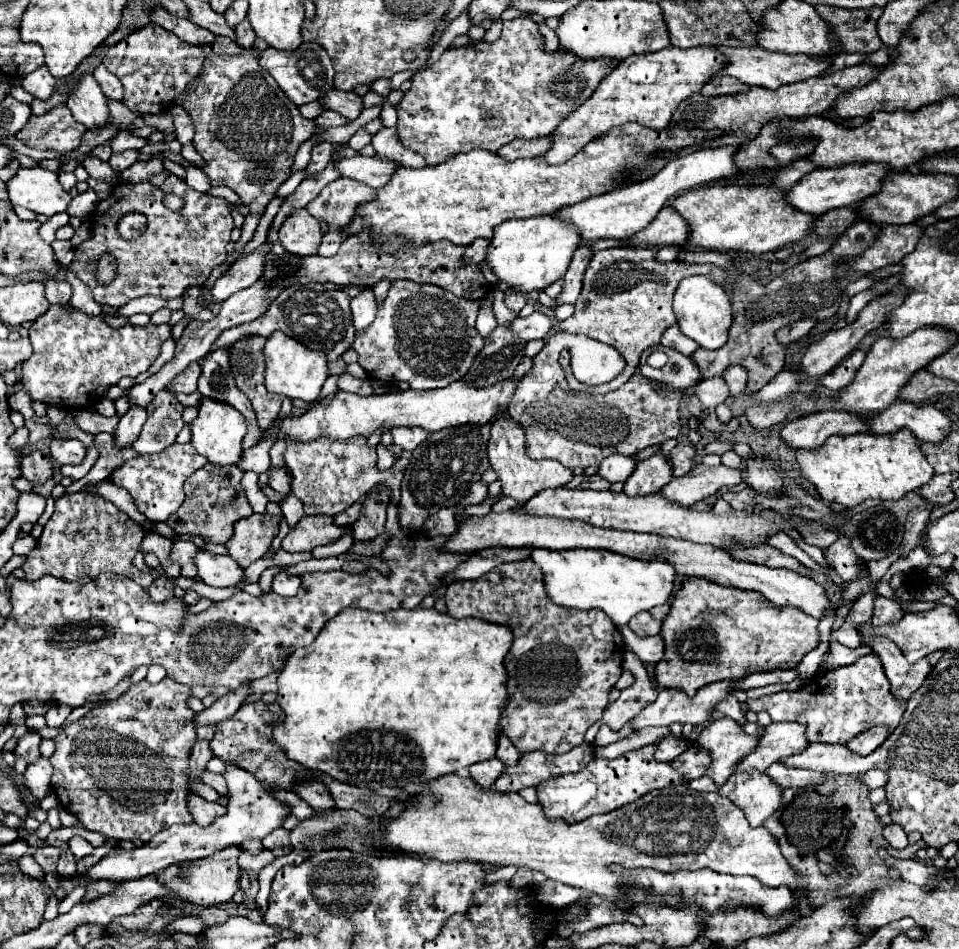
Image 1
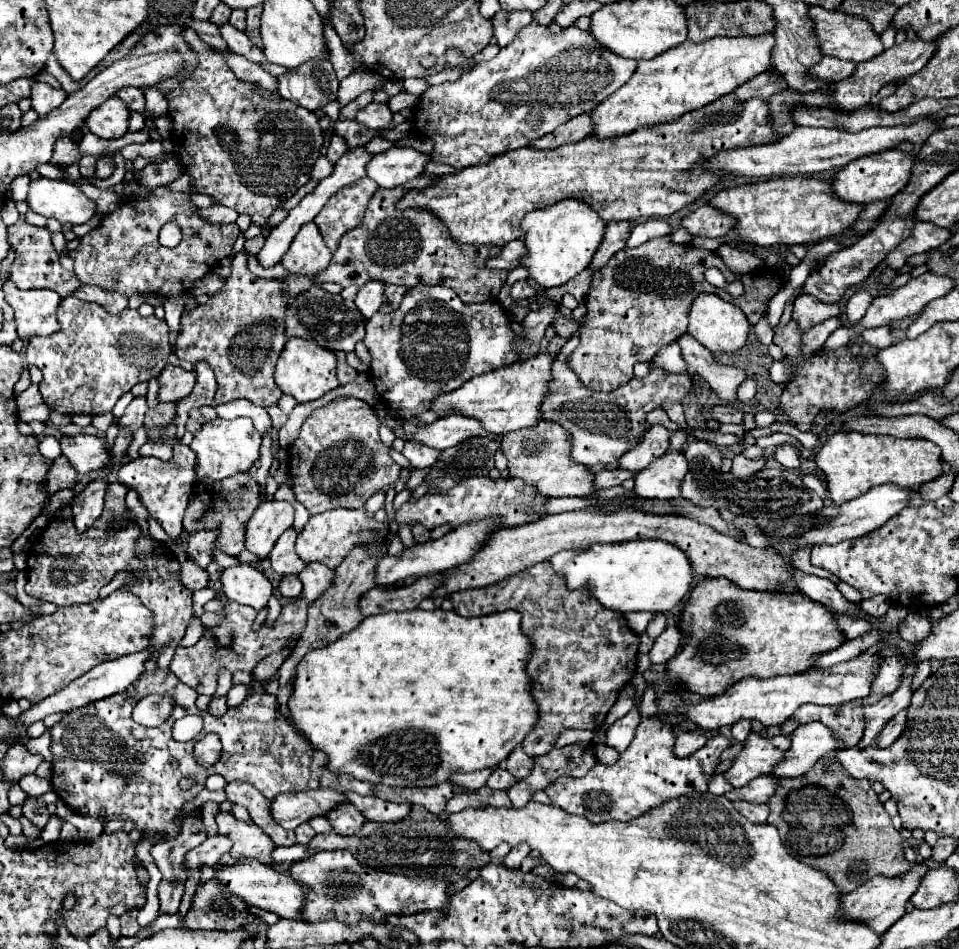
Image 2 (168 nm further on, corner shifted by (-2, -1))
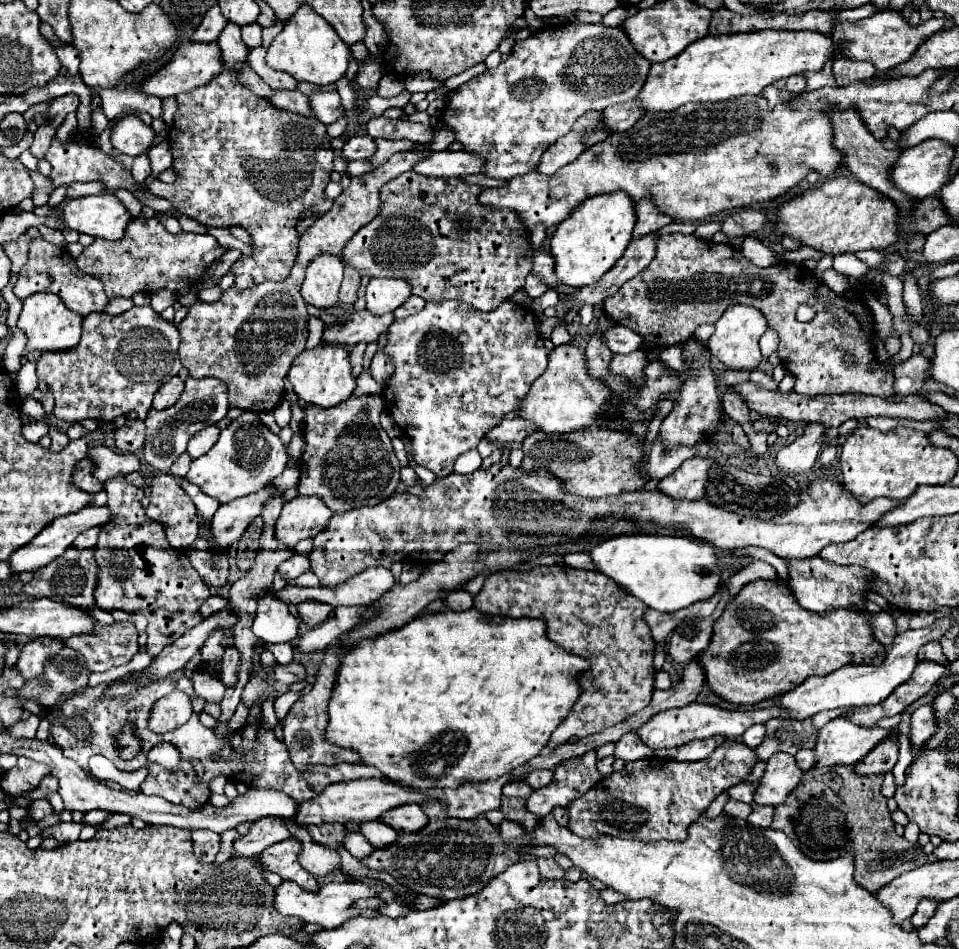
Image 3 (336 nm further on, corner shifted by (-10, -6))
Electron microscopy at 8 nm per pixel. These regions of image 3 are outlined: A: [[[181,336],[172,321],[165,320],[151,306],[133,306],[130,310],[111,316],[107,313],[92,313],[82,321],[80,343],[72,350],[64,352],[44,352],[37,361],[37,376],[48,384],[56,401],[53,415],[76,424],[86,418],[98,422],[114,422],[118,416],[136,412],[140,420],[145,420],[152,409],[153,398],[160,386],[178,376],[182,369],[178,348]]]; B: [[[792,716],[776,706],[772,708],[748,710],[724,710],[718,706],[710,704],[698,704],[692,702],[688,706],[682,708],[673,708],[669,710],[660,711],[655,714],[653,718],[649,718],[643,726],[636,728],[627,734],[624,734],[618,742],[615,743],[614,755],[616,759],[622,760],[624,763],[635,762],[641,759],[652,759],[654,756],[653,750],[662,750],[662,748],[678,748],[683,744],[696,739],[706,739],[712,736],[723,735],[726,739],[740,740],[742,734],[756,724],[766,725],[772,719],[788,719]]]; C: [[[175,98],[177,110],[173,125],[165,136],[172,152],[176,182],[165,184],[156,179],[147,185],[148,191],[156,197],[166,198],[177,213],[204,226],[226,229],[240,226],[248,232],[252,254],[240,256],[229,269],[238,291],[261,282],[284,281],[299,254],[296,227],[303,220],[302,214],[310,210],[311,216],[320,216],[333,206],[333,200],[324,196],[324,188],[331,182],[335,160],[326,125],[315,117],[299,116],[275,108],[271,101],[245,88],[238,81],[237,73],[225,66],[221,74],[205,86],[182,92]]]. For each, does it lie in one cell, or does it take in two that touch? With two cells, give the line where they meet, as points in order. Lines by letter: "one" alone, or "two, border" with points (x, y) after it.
A: one
B: two, border (633, 731), (643, 742), (652, 751)
C: one

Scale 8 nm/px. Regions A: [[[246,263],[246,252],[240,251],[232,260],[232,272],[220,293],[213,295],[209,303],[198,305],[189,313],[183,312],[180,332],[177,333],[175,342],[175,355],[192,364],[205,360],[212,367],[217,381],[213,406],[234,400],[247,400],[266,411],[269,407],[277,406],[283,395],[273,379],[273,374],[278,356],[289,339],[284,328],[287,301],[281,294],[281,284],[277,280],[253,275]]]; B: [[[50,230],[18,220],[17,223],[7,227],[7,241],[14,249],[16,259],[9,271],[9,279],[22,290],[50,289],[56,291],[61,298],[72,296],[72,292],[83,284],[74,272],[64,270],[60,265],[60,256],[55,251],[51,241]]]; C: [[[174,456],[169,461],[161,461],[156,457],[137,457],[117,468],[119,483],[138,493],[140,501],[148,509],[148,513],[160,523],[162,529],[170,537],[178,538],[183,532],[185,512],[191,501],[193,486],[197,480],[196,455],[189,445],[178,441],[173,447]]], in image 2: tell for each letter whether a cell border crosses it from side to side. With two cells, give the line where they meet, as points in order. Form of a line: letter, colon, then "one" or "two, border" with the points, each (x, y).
A: one
B: one
C: one

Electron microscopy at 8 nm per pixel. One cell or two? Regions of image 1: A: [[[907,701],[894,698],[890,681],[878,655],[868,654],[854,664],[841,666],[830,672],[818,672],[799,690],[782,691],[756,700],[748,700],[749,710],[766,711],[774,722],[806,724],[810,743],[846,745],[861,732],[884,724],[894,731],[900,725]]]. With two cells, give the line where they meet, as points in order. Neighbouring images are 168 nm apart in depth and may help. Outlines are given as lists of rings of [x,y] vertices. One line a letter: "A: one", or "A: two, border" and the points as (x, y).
A: one

